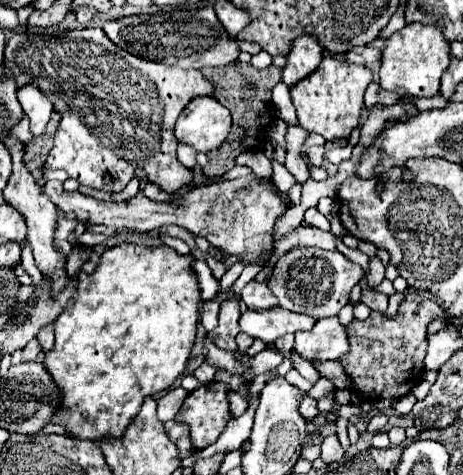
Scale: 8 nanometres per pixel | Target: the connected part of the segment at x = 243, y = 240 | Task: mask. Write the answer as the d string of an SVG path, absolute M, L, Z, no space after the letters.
M255 175L239 177L233 181L213 183L203 189L193 189L191 193L179 197L173 203L155 203L149 201L143 191L139 191L135 197L111 203L111 201L97 201L93 197L81 195L79 191L67 193L63 189L63 183L59 181L47 181L45 183L45 195L65 213L73 211L79 221L85 221L89 225L107 225L113 229L127 229L127 231L151 231L163 225L179 225L191 231L193 235L205 237L211 245L219 247L227 255L239 257L243 265L263 261L261 267L269 265L271 253L273 253L273 227L275 221L285 213L285 207L279 197L273 193L273 183L263 183Z

